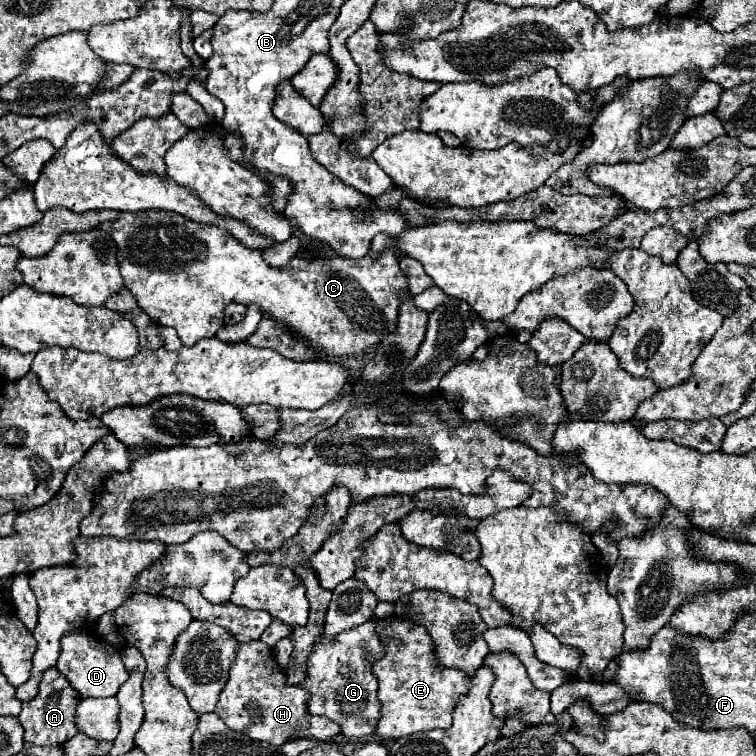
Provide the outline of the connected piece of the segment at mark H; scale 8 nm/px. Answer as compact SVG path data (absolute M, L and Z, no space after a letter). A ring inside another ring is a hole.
M255 639L237 645L237 657L229 669L229 679L219 693L215 715L233 731L243 733L257 741L283 745L293 739L319 739L329 741L337 733L337 725L327 717L313 717L305 713L309 693L295 685L285 685L285 671L277 669L273 649Z

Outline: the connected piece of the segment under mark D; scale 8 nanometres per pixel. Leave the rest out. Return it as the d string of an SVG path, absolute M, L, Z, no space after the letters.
M73 633L61 639L57 669L69 679L81 697L111 697L127 679L127 669L119 657L119 651L103 639L91 639L89 633Z

